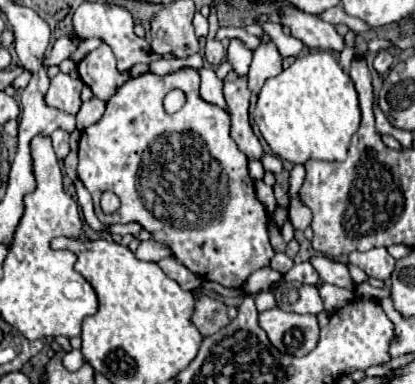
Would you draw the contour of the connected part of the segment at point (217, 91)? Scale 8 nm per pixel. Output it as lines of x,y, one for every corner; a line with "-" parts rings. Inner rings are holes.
202,68
198,74
202,76
200,98
210,102
210,104
216,104
220,108
226,108
226,102
224,102
224,96
222,96
222,80
214,74
214,70
212,68

